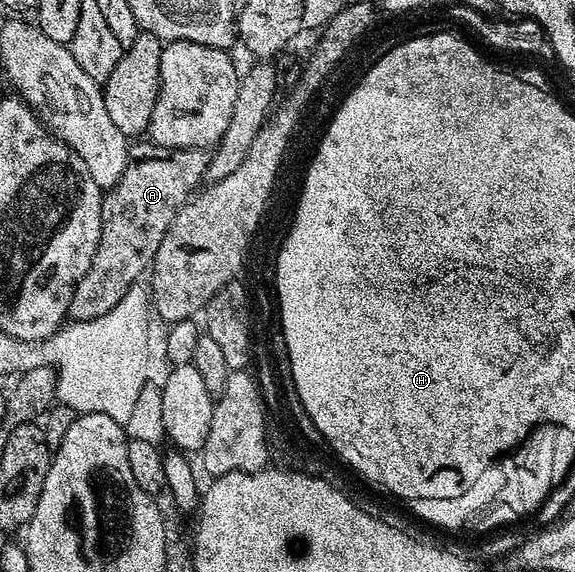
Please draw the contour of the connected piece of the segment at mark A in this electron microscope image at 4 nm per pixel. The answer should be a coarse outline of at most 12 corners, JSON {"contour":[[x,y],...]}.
{"contour":[[131,145],[71,319],[104,316],[151,269],[203,185],[206,150]]}

